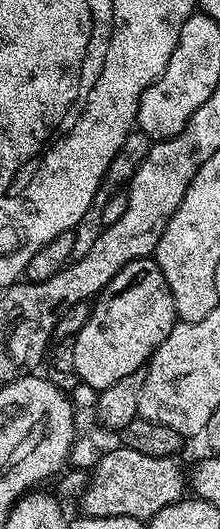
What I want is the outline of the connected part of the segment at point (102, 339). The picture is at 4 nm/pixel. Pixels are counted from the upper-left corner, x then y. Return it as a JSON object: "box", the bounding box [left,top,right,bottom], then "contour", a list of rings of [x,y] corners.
{"box":[70,257,177,392],"contour":[[[154,257],[133,260],[105,284],[105,288],[95,295],[91,302],[91,315],[85,320],[85,328],[77,332],[70,343],[73,352],[73,368],[77,368],[77,376],[84,387],[88,386],[92,392],[109,388],[109,384],[117,384],[129,372],[144,369],[155,354],[155,349],[173,332],[177,319],[175,316],[175,301],[173,292],[155,262]]]}

